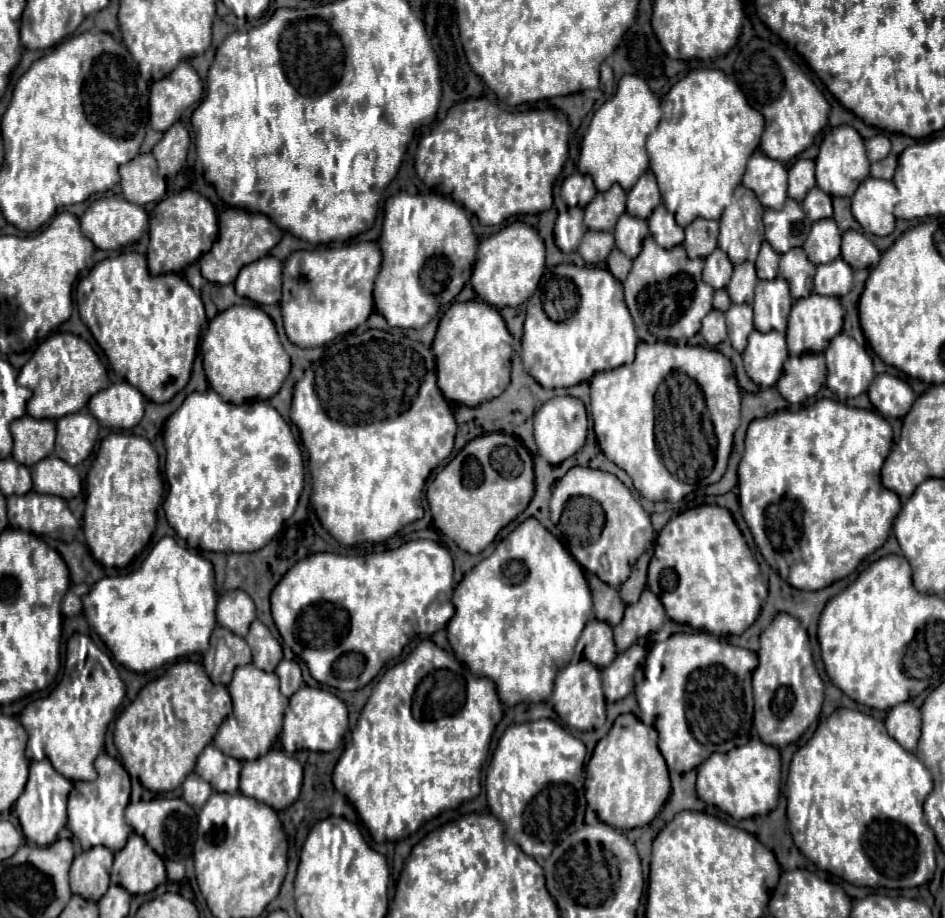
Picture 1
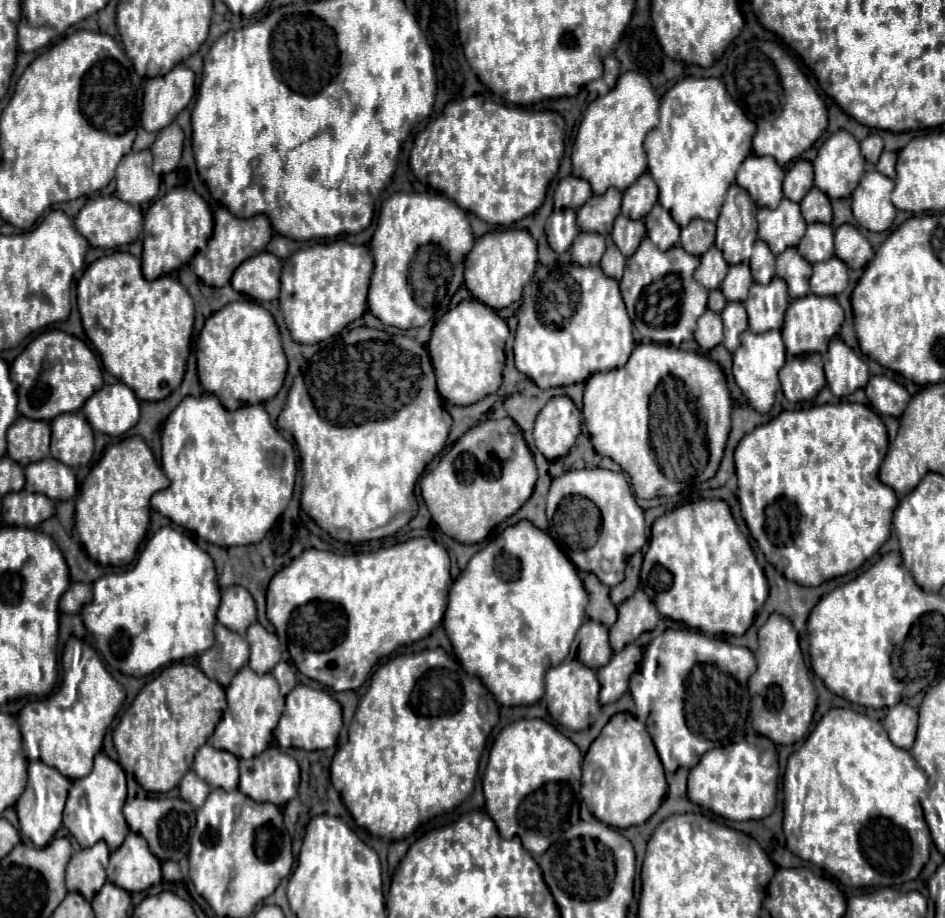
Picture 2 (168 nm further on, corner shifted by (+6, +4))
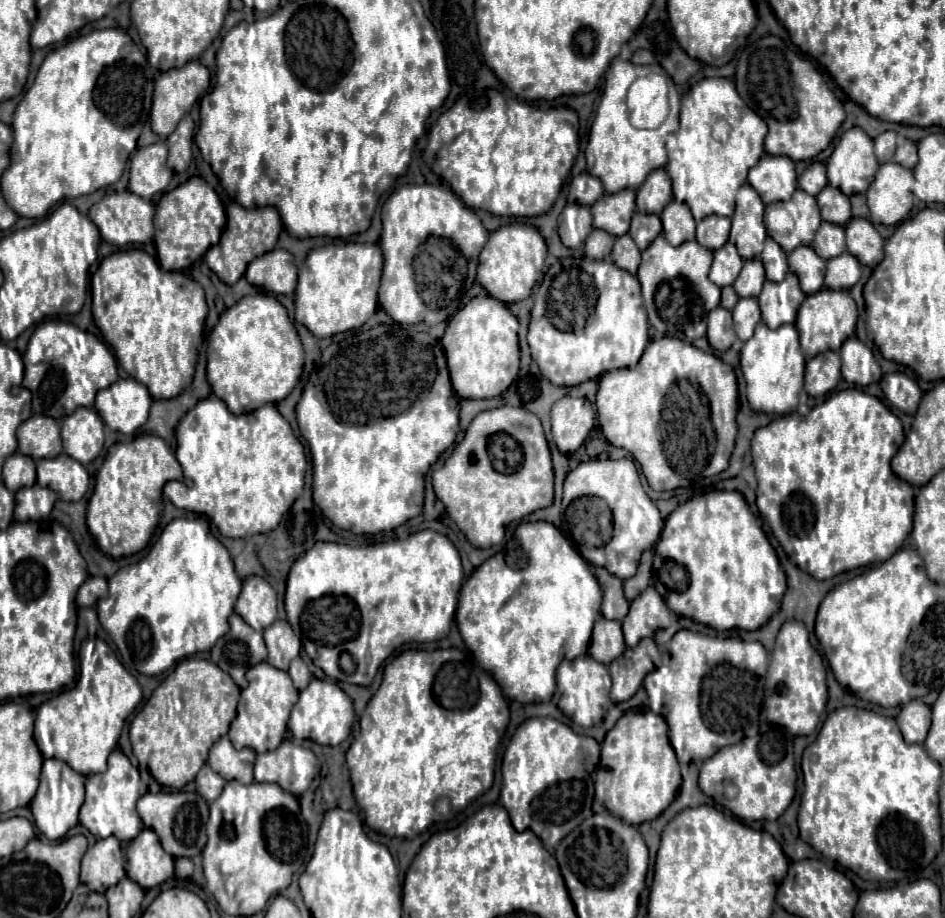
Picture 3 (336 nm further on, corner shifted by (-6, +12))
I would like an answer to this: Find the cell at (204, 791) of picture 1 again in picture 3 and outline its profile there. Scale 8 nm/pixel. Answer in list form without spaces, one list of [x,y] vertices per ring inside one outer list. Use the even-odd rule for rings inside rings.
[[[205,765],[199,771],[199,775],[195,777],[195,785],[197,785],[197,793],[203,795],[203,799],[207,803],[211,803],[211,801],[215,801],[221,795],[223,785],[225,785],[225,779],[219,773],[211,771],[209,765]]]

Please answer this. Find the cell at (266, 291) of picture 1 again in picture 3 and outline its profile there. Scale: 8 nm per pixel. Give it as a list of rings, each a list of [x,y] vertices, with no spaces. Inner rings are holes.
[[[275,249],[253,259],[247,267],[245,279],[267,293],[293,295],[297,285],[297,265],[289,251]]]

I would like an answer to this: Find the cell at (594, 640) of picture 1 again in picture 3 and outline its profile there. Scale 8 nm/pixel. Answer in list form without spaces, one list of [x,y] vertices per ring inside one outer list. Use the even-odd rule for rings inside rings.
[[[605,617],[597,619],[593,637],[591,637],[591,645],[589,645],[589,655],[599,663],[609,665],[623,651],[625,651],[625,641],[623,641],[621,623],[609,621]]]

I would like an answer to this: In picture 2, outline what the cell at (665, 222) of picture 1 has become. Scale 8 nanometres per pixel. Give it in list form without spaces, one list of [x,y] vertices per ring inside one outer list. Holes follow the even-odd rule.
[[[659,203],[651,209],[651,213],[643,219],[647,227],[649,239],[661,249],[667,251],[679,243],[679,225],[671,219],[669,211]]]

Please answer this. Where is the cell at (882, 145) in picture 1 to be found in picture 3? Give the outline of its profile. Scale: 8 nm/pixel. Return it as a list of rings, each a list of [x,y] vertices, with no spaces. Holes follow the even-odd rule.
[[[885,131],[879,137],[875,137],[875,155],[879,163],[889,163],[895,155],[897,147],[897,133],[895,131]]]

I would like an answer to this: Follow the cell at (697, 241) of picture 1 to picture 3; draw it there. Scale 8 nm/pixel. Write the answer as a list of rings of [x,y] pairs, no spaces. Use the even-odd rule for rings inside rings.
[[[709,215],[697,223],[697,243],[715,251],[715,249],[723,247],[723,243],[727,243],[729,229],[731,229],[729,217]]]

